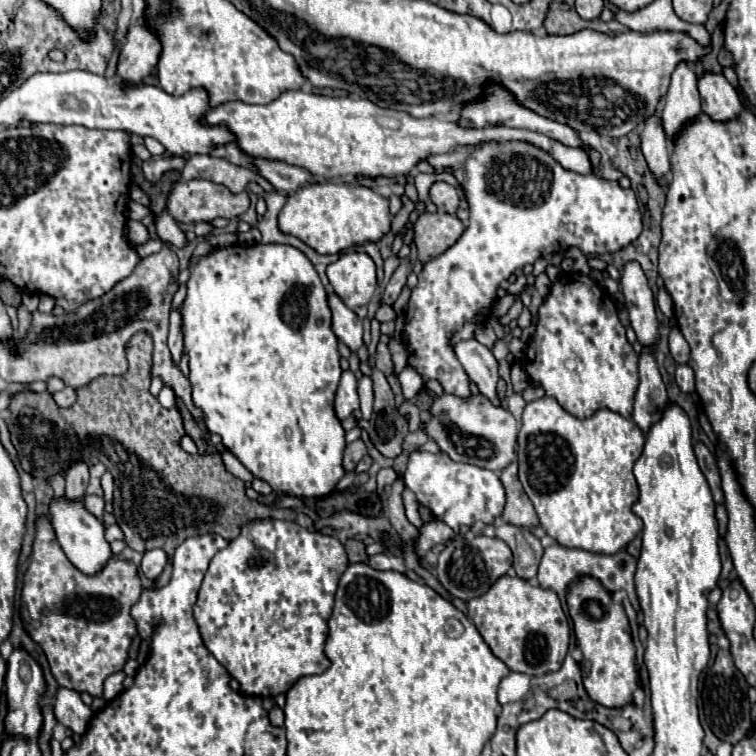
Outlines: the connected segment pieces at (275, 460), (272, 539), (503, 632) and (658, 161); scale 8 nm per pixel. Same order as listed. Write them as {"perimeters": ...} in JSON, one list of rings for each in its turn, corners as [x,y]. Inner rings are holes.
{"perimeters":[[[[257,243],[257,245],[229,245],[229,247],[221,247],[221,249],[213,249],[213,253],[205,255],[199,259],[199,263],[195,267],[191,267],[191,277],[187,281],[187,299],[183,301],[181,305],[181,313],[183,313],[183,333],[185,333],[185,351],[189,353],[189,381],[193,385],[193,401],[197,407],[201,407],[205,411],[205,423],[209,427],[211,433],[217,433],[221,435],[223,439],[223,445],[259,479],[267,481],[275,493],[285,493],[285,495],[295,495],[295,497],[323,497],[323,495],[329,495],[335,485],[339,483],[339,479],[345,475],[345,469],[343,469],[343,451],[345,451],[345,429],[341,427],[341,421],[337,419],[335,411],[333,411],[333,397],[335,397],[335,389],[337,389],[337,383],[339,383],[339,377],[341,377],[341,367],[339,367],[339,351],[337,351],[337,337],[335,333],[331,331],[331,311],[329,311],[329,305],[327,305],[327,291],[315,271],[315,267],[311,265],[311,261],[295,247],[291,245],[263,245],[263,243]]],[[[253,519],[245,523],[239,537],[229,541],[229,545],[213,557],[199,591],[195,619],[205,647],[231,677],[239,681],[243,693],[263,697],[285,693],[299,677],[317,675],[329,667],[323,651],[329,635],[327,621],[333,611],[337,579],[347,565],[345,547],[337,537],[309,533],[293,521],[279,519]]],[[[503,575],[491,589],[469,601],[469,619],[475,623],[493,655],[511,671],[525,675],[545,675],[563,665],[569,645],[569,623],[555,591],[533,587],[521,577]]],[[[649,117],[645,121],[645,127],[641,131],[641,149],[649,163],[649,169],[659,179],[659,183],[665,185],[665,173],[669,171],[669,149],[665,131],[657,125],[655,117]]]]}

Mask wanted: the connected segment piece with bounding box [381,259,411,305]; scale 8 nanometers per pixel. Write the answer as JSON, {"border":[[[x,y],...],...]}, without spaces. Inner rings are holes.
{"border":[[[401,259],[399,267],[395,269],[393,277],[389,279],[389,283],[387,283],[387,287],[385,287],[385,293],[383,293],[383,299],[381,299],[383,303],[387,303],[387,305],[393,305],[393,303],[395,303],[395,299],[399,297],[399,293],[401,293],[403,285],[405,285],[409,273],[411,273],[411,263],[409,263],[409,259]]]}

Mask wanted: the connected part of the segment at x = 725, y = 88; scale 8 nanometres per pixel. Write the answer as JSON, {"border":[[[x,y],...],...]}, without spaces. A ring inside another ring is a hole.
{"border":[[[705,73],[699,79],[699,95],[703,113],[709,115],[713,121],[735,119],[743,109],[737,91],[721,73]]]}

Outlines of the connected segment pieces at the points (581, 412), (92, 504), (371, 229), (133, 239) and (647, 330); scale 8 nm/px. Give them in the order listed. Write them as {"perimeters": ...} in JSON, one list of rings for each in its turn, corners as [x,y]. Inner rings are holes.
{"perimeters":[[[[583,273],[563,275],[557,283],[553,283],[547,299],[539,307],[539,319],[525,349],[523,367],[533,383],[541,385],[549,397],[555,397],[559,405],[577,419],[587,419],[599,409],[611,409],[625,419],[631,417],[633,397],[639,383],[637,355],[625,337],[625,327],[617,317],[611,295]]],[[[87,495],[87,497],[83,499],[83,503],[85,503],[85,507],[87,507],[93,515],[97,515],[97,517],[101,517],[101,515],[103,515],[103,497]]],[[[313,183],[289,195],[279,213],[279,229],[299,237],[317,253],[341,253],[353,245],[379,241],[391,231],[389,199],[363,185]]],[[[127,221],[125,235],[127,235],[127,239],[129,239],[129,243],[133,247],[139,247],[139,245],[143,245],[143,243],[147,243],[151,239],[147,227],[141,221]]],[[[627,261],[621,271],[619,287],[625,297],[631,327],[637,333],[641,345],[653,345],[657,339],[657,317],[653,293],[647,285],[647,277],[637,261]]]]}

